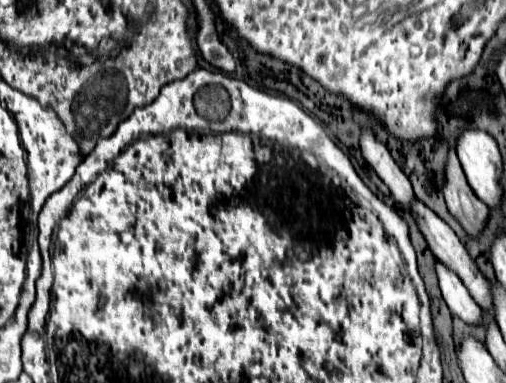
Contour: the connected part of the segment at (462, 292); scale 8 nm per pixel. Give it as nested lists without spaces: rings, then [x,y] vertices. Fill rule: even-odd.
[[[435,260],[435,270],[437,270],[443,300],[447,302],[451,314],[459,316],[465,324],[477,326],[477,322],[481,320],[481,312],[479,312],[481,308],[475,304],[469,290],[463,286],[461,278],[457,278],[457,274],[451,268],[443,266],[443,262],[437,260]]]

